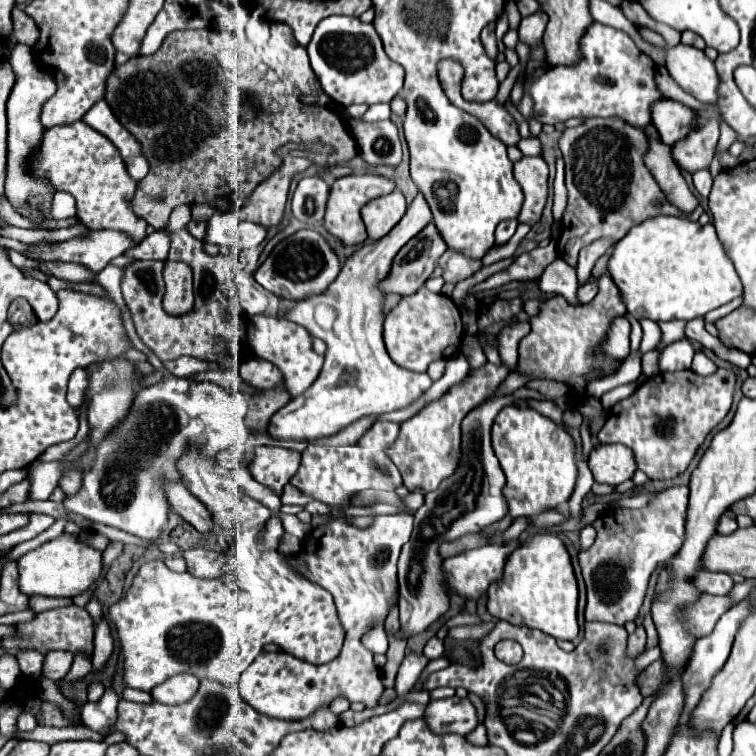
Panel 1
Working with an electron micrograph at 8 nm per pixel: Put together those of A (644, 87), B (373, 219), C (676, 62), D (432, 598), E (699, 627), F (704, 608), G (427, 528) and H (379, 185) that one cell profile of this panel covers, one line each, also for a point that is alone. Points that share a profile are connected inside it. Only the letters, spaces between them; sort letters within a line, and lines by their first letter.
A
B
C
D G
E F
H

